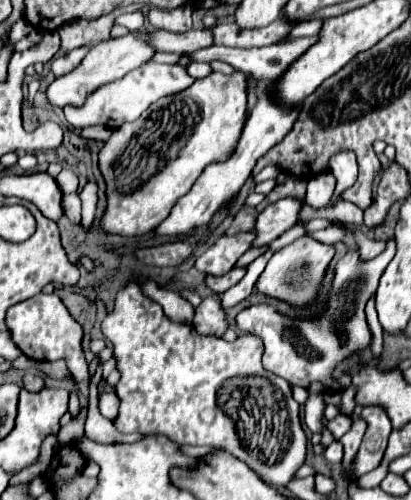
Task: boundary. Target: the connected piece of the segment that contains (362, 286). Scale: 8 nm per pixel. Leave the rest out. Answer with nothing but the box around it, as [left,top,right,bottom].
[237,241,395,391]

